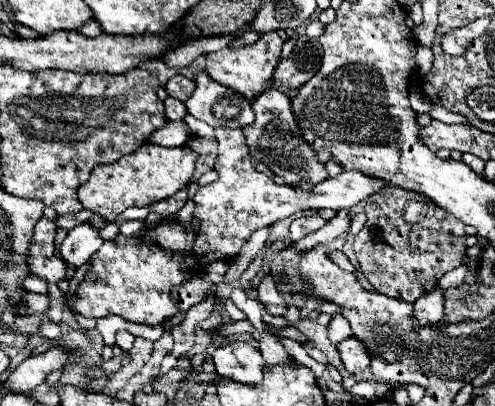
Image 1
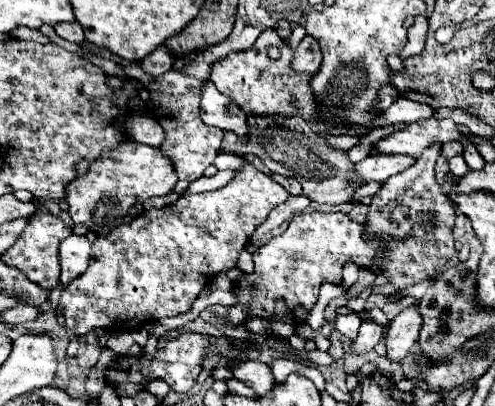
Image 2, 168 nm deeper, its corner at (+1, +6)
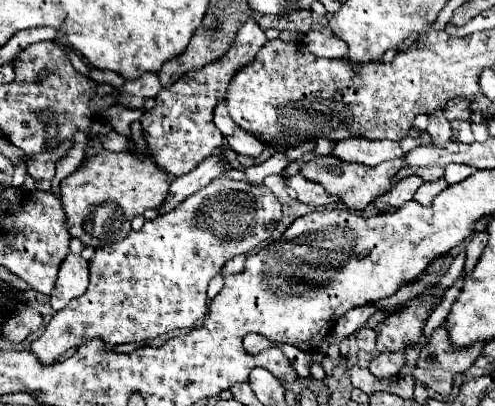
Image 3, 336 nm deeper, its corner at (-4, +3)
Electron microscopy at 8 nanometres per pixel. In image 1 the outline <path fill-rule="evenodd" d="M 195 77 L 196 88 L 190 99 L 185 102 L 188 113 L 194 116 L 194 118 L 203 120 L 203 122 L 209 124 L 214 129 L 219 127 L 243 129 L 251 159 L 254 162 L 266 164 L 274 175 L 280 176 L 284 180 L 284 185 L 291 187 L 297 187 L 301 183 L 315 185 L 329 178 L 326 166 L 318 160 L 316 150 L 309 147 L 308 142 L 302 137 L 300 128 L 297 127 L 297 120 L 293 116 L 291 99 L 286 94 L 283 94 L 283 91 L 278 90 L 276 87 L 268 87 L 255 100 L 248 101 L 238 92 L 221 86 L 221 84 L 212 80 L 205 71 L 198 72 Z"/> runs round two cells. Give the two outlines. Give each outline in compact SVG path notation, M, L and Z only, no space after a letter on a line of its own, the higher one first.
M205 71L195 76L196 88L185 102L188 113L216 129L245 128L253 124L251 101L238 92L221 86Z
M268 87L255 100L251 101L255 120L243 128L246 145L254 162L266 164L271 172L284 180L284 185L297 187L301 183L319 184L329 178L326 166L318 160L317 152L309 147L297 127L293 116L291 99L276 87Z

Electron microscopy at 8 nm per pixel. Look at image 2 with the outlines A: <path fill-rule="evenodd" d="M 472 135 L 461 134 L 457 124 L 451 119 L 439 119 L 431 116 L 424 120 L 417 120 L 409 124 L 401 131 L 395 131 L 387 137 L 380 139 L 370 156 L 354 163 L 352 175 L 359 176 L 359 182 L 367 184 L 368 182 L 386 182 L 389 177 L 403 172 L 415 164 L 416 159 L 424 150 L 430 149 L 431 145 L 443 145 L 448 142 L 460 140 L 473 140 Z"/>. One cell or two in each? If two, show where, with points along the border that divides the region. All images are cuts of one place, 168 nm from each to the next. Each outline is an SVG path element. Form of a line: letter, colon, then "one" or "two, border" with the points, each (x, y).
A: two, border (372, 153), (404, 153), (411, 155), (415, 159)

